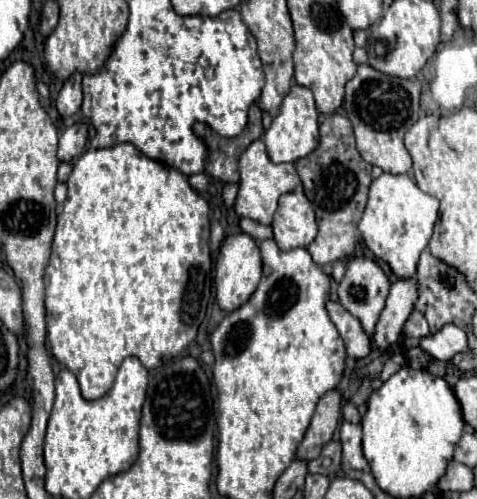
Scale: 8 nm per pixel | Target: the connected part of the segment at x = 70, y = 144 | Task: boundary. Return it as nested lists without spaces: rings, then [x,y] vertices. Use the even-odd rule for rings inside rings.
[[[74,124],[74,126],[66,128],[60,134],[58,160],[60,162],[70,162],[70,160],[78,158],[86,148],[86,136],[88,136],[88,128],[84,124]]]

